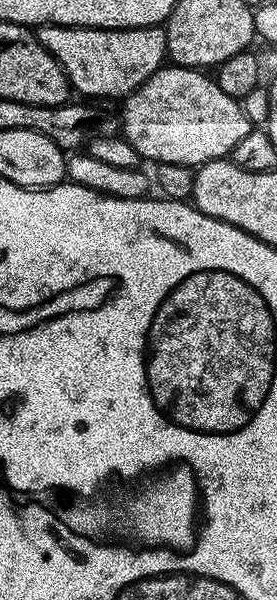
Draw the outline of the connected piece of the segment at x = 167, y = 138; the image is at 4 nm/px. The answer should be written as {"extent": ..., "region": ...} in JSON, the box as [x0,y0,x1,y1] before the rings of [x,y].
{"extent":[118,66,254,166],"region":[[[161,66],[142,86],[138,86],[128,96],[123,97],[124,109],[118,112],[120,132],[125,140],[138,150],[141,161],[152,160],[158,164],[186,164],[199,166],[211,160],[231,157],[234,146],[246,138],[254,127],[244,113],[244,105],[239,100],[230,98],[216,85],[211,75],[194,68],[179,66]]]}

